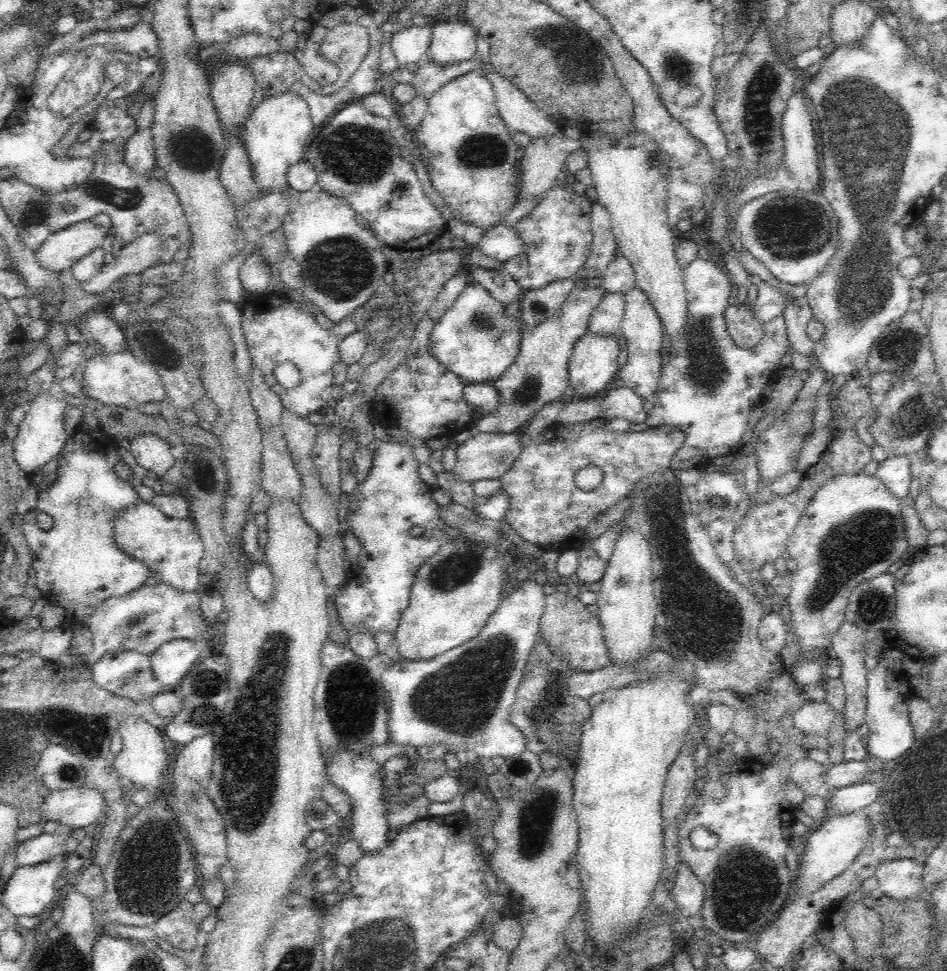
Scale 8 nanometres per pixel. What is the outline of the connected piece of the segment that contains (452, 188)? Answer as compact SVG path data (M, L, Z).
M478 71L470 72L438 89L429 99L426 115L415 131L413 140L418 142L415 156L424 162L433 187L444 198L456 219L480 227L484 232L504 223L508 212L520 198L518 159L521 151L499 116L494 88L488 79Z

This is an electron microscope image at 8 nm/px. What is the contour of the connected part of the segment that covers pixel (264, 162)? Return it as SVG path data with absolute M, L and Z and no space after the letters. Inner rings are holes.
M291 91L264 100L242 124L243 144L253 170L253 181L259 194L265 195L289 186L289 168L303 159L306 140L313 131L308 104Z

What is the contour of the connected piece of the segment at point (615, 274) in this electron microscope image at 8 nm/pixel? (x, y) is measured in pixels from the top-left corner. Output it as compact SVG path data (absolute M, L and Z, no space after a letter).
M615 257L600 276L601 287L606 293L624 294L635 287L635 272L626 257Z

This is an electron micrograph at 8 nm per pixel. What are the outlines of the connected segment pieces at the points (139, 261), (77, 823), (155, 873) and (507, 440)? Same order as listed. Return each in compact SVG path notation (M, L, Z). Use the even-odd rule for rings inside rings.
M142 234L132 242L126 243L114 253L113 261L104 263L102 268L88 280L79 283L87 293L100 298L116 280L128 274L139 274L141 270L157 263L163 251L164 241L157 234Z
M86 785L50 791L40 805L43 823L50 820L76 830L99 824L104 808L103 794Z
M158 793L158 797L141 807L137 814L128 815L108 864L101 868L105 891L91 900L95 921L122 924L124 929L152 927L164 914L174 910L198 878L190 844L169 797Z
M518 432L478 433L457 446L456 462L451 472L458 480L468 484L474 484L478 480L502 478L522 452L522 447L521 434Z

